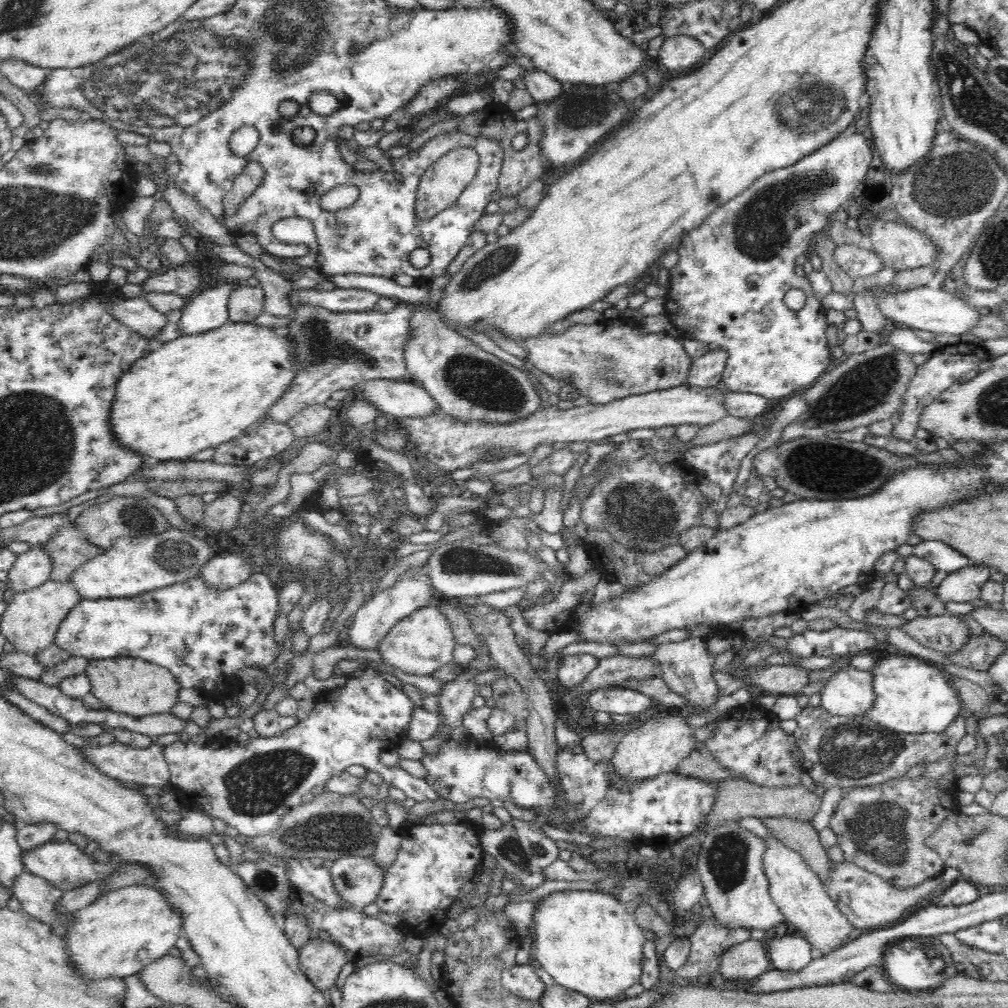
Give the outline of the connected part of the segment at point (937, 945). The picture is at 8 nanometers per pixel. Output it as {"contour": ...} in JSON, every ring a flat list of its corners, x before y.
{"contour":[[917,938,898,941,884,952,883,972,888,975,888,980,897,989,902,990,933,990,946,980,957,975,951,953,938,941,922,940,916,942]]}

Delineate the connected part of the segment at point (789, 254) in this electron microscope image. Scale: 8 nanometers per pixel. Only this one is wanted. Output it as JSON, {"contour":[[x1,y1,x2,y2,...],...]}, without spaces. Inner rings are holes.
{"contour":[[848,132,838,135,834,140,827,145,821,146,818,150,812,152,808,156,801,158,786,168,779,168,766,172,756,182,752,182,744,192,737,195,733,200,727,201,724,205,719,206,713,210,700,223,700,228,691,230,682,238,677,253,679,254,679,261,674,267,669,269,668,292,667,301,664,314,667,315,672,326,681,334,681,338,690,340,701,340,709,346,710,351,725,350,728,358,722,375,722,380,727,386,727,392,750,392,751,394,760,394,765,396,767,400,787,399,793,395,803,393,806,388,810,387,820,376,824,370,828,368,832,356,830,356,830,349,828,349,828,339,826,339,826,328,829,322,826,318,826,310,822,307,820,299,816,299,810,286,810,281,807,278,800,278,796,275,796,258,801,254,809,255,812,250,813,238,817,232,826,229,827,222,834,216,835,212,841,208,842,205,848,202,848,198,853,198,854,190,860,182,862,182,867,175,870,162,872,162,872,148,868,145,866,138,862,134,852,134,846,136],[791,288,803,290,806,293,806,304,800,310,790,310,788,305,784,302,786,292]]}

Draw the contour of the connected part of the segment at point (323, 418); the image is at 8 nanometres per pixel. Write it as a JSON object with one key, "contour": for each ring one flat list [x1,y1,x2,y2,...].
{"contour":[[325,404,305,407,287,424,291,427,295,438,312,437,325,432,328,421,332,419,334,410]]}

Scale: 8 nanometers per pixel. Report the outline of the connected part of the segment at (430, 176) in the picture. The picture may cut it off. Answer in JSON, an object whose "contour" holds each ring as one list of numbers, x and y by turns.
{"contour":[[456,148,446,152,442,158,438,158,438,162,427,168,420,179,416,215,420,219,429,219,452,204,456,204,464,189,474,180,478,167,479,156,473,148]]}

